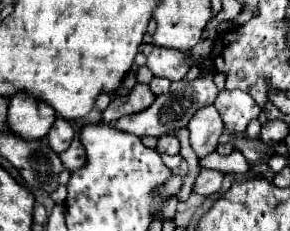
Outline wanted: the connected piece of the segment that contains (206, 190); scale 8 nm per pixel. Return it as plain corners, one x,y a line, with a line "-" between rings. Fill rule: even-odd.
203,169
203,171
199,173
199,177
195,179
193,189
195,189
197,193
209,197
209,195
219,193
223,179
225,179
225,173
221,173
221,171
215,171
215,169

